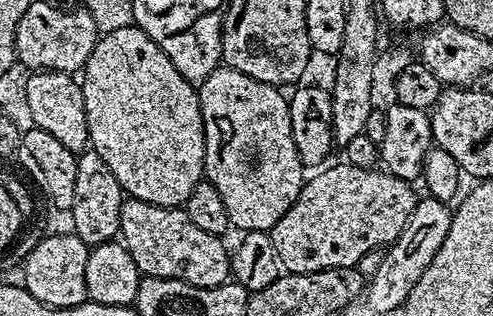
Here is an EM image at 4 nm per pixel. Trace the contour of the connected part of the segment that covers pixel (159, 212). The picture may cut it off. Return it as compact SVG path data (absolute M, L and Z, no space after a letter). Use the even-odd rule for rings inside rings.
M124 198L118 234L144 276L176 279L198 287L220 287L231 275L229 247L220 236L197 229L197 225L189 221L186 210Z

